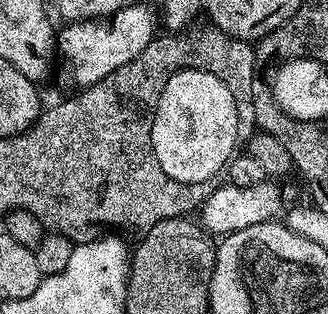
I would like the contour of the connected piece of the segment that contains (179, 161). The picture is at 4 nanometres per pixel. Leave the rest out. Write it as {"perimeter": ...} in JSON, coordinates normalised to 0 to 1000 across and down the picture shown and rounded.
{"perimeter":[[[552,217],[509,248],[485,299],[454,436],[497,554],[534,580],[595,592],[637,573],[643,554],[674,548],[710,506],[735,408],[741,389],[716,350],[716,312],[704,312],[698,277],[613,217]]]}

